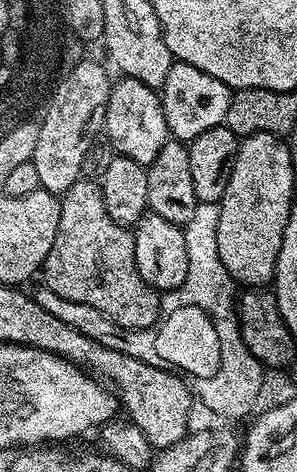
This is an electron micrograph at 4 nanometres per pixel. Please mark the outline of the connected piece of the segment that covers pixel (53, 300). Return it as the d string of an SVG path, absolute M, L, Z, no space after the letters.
M200 203L192 209L192 218L182 227L184 245L188 245L188 277L184 285L161 296L162 308L158 319L151 327L143 331L130 331L116 324L100 309L60 297L52 289L39 286L32 298L39 303L52 317L60 317L64 325L72 325L76 333L84 333L108 349L128 353L128 357L142 359L153 367L173 369L189 377L191 391L199 400L210 403L218 415L226 419L242 419L258 403L262 395L262 374L264 368L256 357L244 345L238 328L236 310L236 283L231 279L228 269L220 259L219 246L216 243L217 226L220 213L219 204Z

